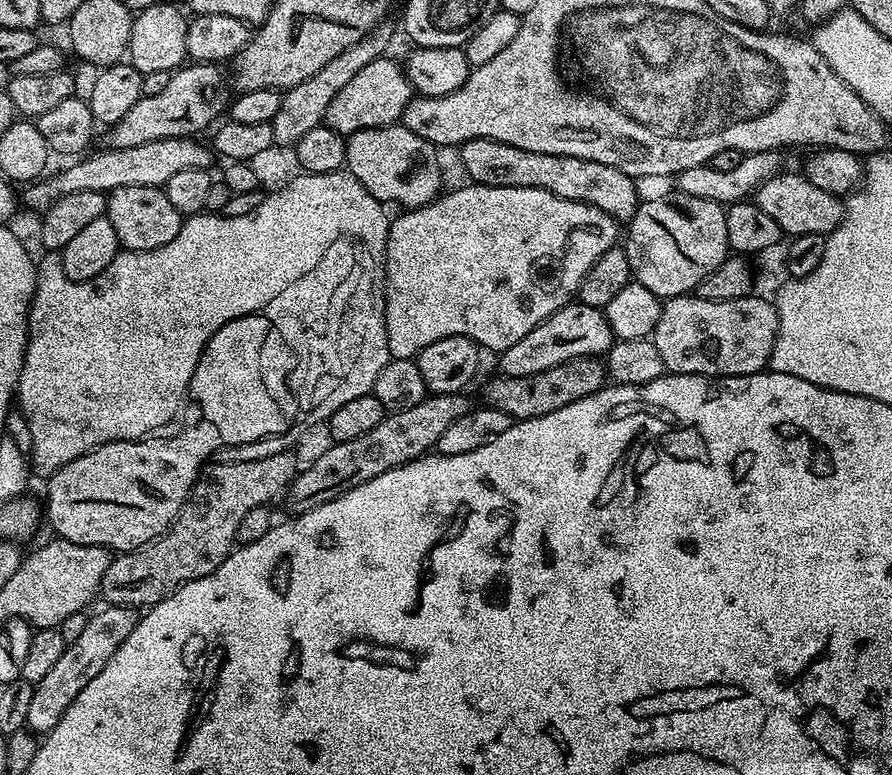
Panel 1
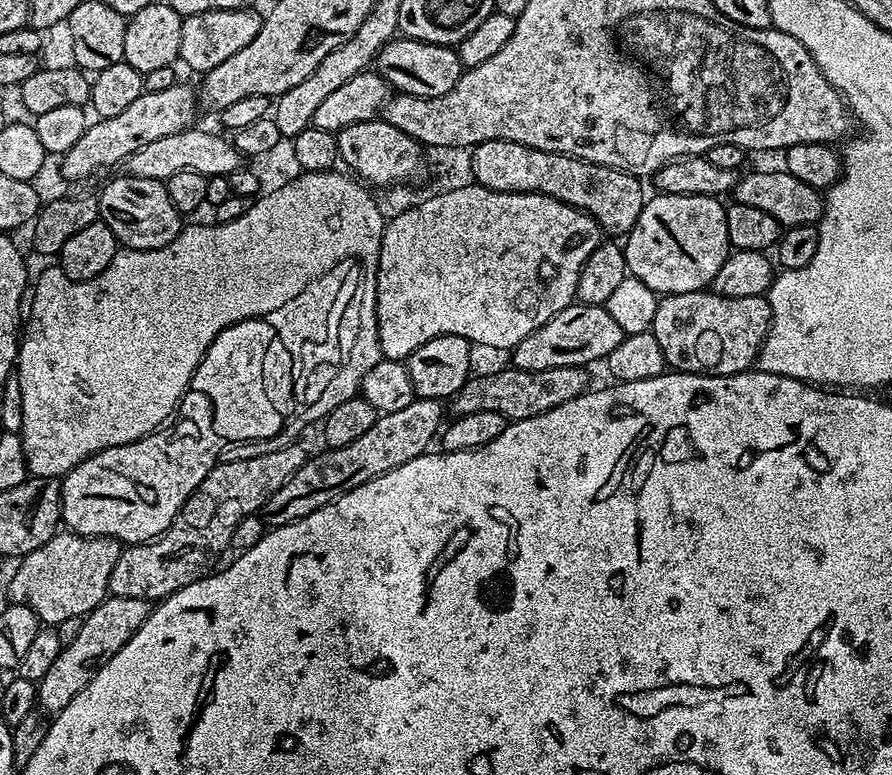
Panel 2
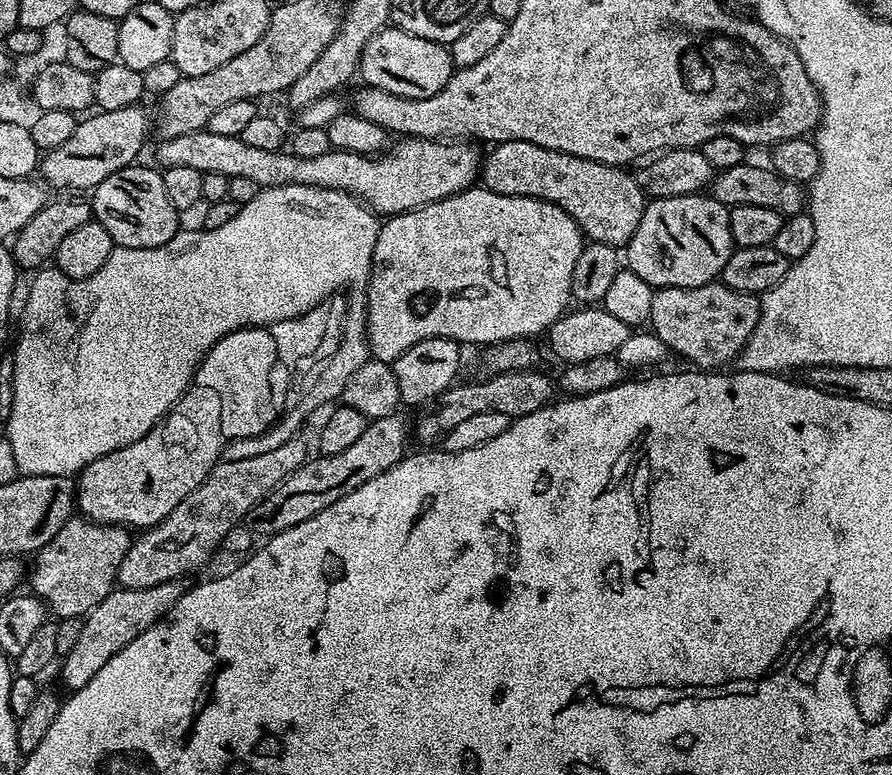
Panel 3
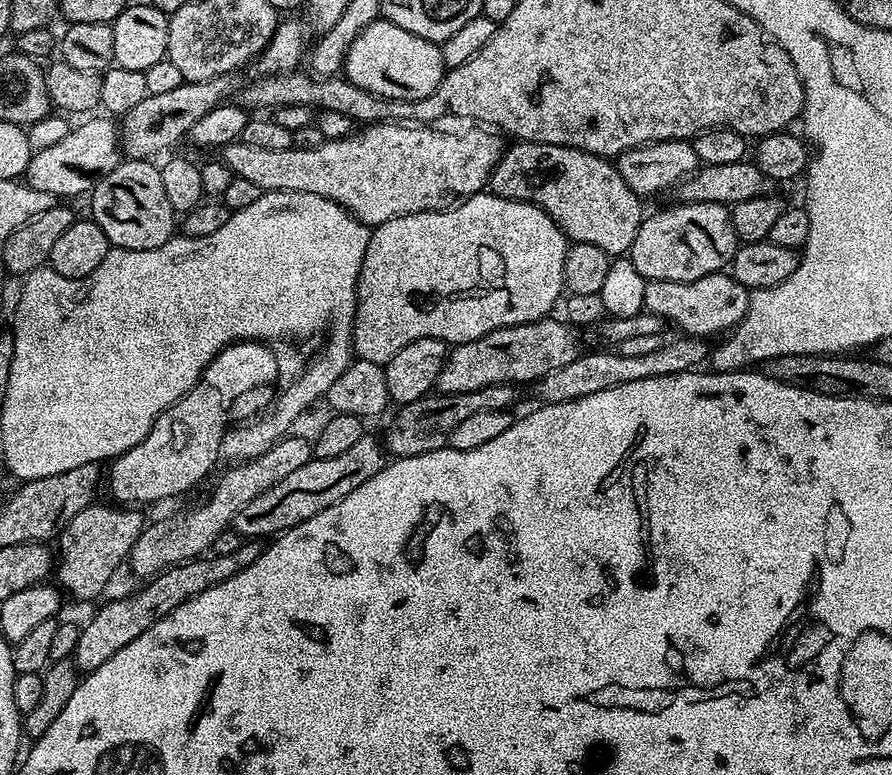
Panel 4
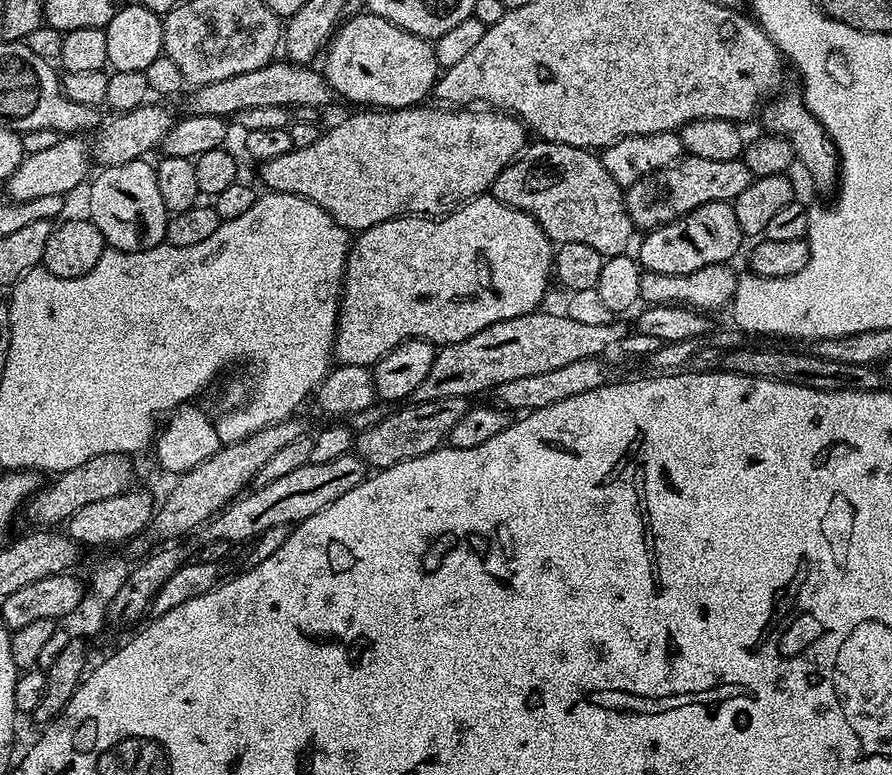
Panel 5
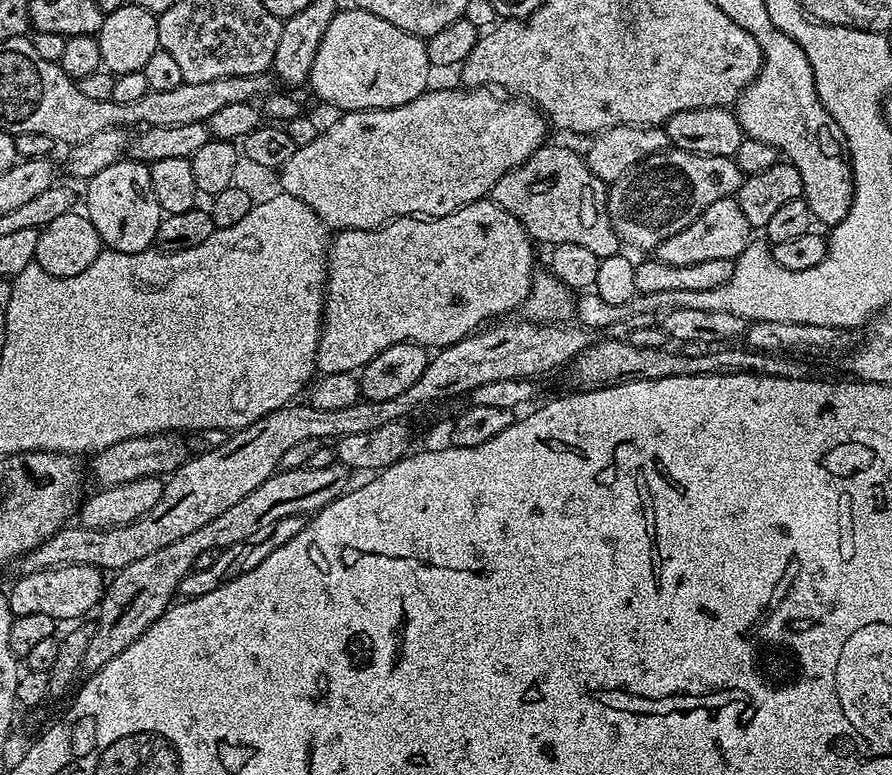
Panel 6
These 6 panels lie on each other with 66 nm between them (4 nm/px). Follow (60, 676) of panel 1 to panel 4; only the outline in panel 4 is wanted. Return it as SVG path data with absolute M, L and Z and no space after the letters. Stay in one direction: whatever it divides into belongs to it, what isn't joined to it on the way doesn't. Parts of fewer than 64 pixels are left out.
M241 543L240 549L229 556L209 555L207 558L197 558L188 560L184 564L176 564L173 568L168 568L165 572L159 572L158 575L151 577L145 583L148 584L145 588L140 588L137 592L122 597L121 600L112 600L109 604L101 603L99 605L101 608L89 618L88 625L85 623L80 629L78 646L74 653L76 668L84 674L98 670L102 662L114 658L114 654L118 654L122 646L130 646L130 642L134 642L134 638L138 638L142 630L150 630L154 622L178 610L182 602L202 594L202 590L210 590L210 586L218 586L218 582L226 582L226 578L250 566L250 562L254 562L254 558L258 558L262 551L261 545L256 544L259 543Z

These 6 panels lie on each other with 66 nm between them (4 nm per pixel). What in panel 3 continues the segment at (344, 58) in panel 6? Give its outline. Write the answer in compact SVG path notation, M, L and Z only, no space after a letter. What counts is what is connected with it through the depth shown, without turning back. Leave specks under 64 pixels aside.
M389 26L374 34L370 42L366 42L358 76L367 87L386 90L402 98L430 98L438 94L446 82L450 82L453 71L452 53L445 45Z

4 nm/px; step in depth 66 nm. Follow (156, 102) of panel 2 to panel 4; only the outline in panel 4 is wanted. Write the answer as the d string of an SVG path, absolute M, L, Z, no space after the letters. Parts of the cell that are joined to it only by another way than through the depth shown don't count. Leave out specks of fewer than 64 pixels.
M88 118L85 124L69 127L66 138L62 138L62 142L49 146L47 150L38 150L33 152L30 158L30 166L26 173L26 183L29 188L34 190L46 190L46 194L54 194L58 198L64 196L80 196L91 193L96 187L96 183L106 174L110 174L110 170L114 170L120 165L122 159L122 136L111 119L92 120L96 118Z

